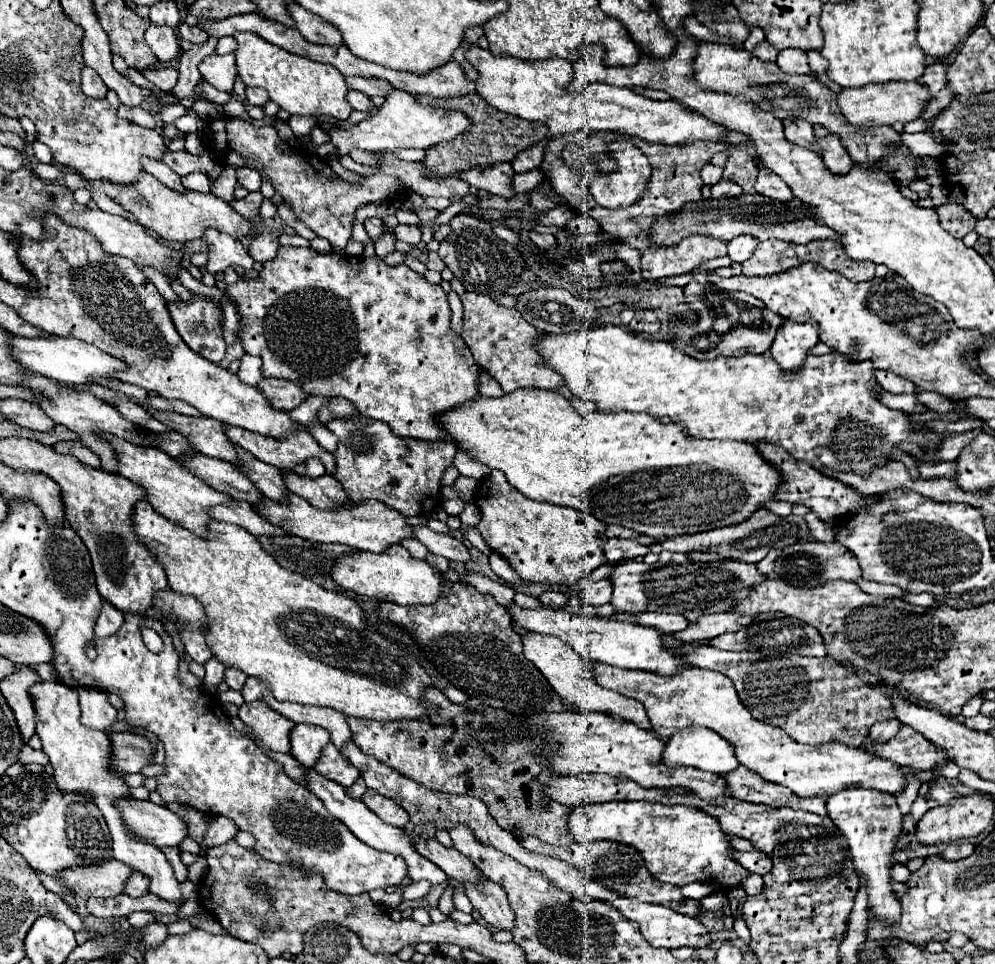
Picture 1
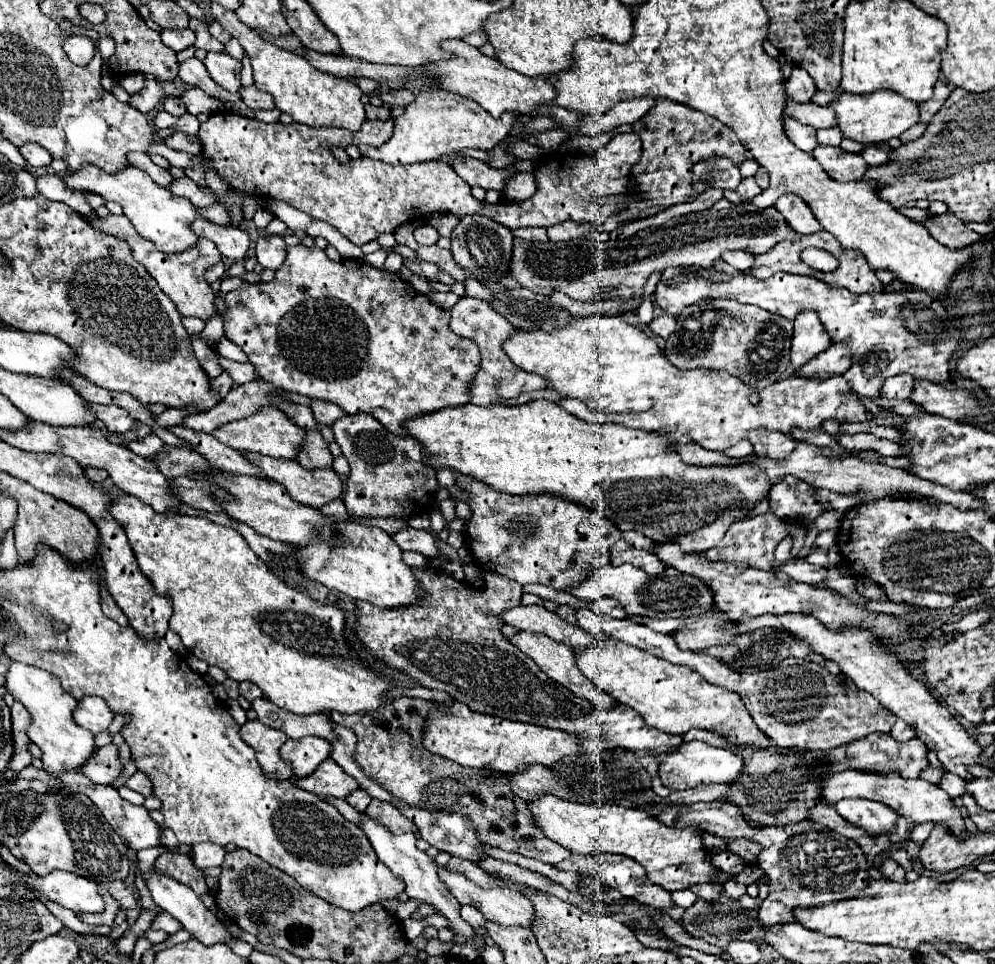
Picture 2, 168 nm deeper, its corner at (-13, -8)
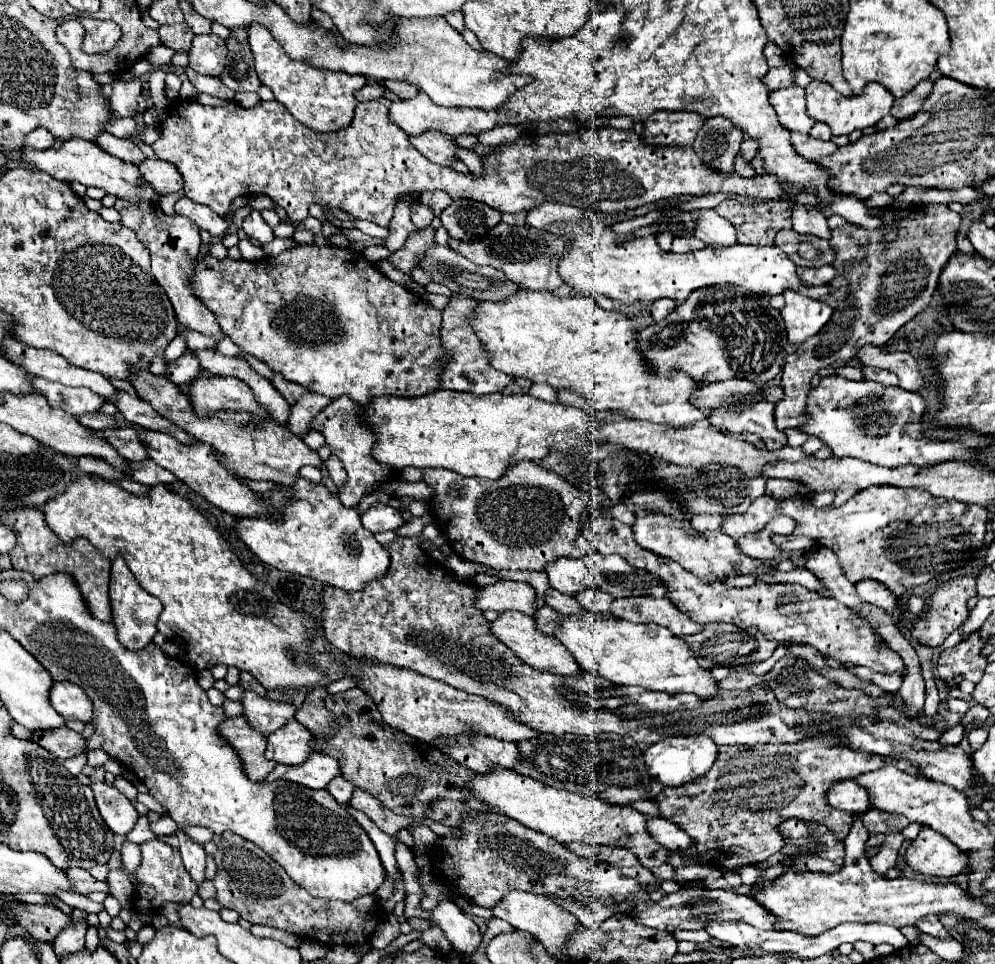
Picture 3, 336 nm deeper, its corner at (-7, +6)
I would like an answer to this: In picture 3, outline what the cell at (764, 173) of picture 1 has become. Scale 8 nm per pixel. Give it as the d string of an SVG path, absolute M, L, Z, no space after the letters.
M794 205L792 207L792 223L798 233L810 233L828 239L830 229L826 223L826 215L812 205Z

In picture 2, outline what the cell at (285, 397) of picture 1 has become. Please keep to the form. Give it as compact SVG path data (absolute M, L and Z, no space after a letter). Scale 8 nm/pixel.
M250 381L246 385L238 385L226 395L224 401L214 405L210 411L188 415L184 419L184 425L194 431L212 433L214 427L220 427L234 419L248 417L254 411L258 411L262 405L268 405L270 395L280 397L278 389L274 389L270 383L264 381Z

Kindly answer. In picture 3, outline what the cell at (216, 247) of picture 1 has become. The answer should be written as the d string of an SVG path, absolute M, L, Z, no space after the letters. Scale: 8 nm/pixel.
M182 197L182 199L176 201L174 209L176 209L178 215L188 217L188 219L194 221L200 229L208 231L214 239L222 239L224 235L228 235L230 223L228 223L224 217L220 217L218 213L214 213L212 209L208 209L206 205L200 205L200 203L190 201L188 197Z

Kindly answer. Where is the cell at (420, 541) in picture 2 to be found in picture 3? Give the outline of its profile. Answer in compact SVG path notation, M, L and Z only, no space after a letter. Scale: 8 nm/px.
M374 503L364 515L362 515L362 525L370 529L372 533L382 533L382 531L396 531L402 527L406 521L402 513L390 505Z

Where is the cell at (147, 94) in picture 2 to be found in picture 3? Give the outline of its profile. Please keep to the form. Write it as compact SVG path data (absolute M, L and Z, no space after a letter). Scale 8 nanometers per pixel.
M140 77L132 81L116 79L110 85L102 85L104 97L110 101L110 109L116 117L136 117L138 115L138 97L142 95Z

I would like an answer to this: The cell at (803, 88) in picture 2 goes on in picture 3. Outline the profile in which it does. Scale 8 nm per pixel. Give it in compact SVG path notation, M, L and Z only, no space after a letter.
M782 65L782 67L774 67L766 73L764 77L764 83L768 85L768 89L776 91L776 89L782 89L782 87L792 87L794 85L794 75L796 75L796 67L792 65Z

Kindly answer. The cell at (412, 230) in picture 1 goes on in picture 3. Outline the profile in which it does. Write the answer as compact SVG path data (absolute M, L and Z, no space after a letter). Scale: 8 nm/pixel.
M412 203L412 223L416 225L416 229L424 229L432 223L434 215L430 211L430 207L422 205L422 203Z

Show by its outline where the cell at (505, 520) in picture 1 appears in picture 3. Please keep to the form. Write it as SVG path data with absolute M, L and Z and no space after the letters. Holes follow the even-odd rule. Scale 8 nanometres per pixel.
M516 463L504 473L504 477L490 481L490 479L476 479L476 477L464 477L458 473L452 473L448 469L424 469L422 479L438 493L434 497L434 515L438 519L438 525L446 529L448 541L456 555L468 561L484 563L496 569L526 569L526 571L544 571L548 563L560 559L560 557L584 557L590 551L590 543L582 535L582 525L586 519L598 515L604 519L610 519L612 501L604 495L590 495L570 481L562 479L558 473L552 473L538 463ZM598 503L600 511L590 511L590 505Z

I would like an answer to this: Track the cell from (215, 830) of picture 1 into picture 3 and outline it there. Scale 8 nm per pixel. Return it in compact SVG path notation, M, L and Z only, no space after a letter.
M176 831L176 837L180 841L180 853L184 859L184 867L190 873L192 881L202 883L204 879L204 863L206 863L206 851L204 845L188 837L184 831Z

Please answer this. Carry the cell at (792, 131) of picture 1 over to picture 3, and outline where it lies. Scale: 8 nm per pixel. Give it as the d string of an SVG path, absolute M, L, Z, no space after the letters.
M794 85L788 89L778 89L770 93L770 103L778 113L778 121L788 131L808 133L816 121L806 113L806 93L802 87Z

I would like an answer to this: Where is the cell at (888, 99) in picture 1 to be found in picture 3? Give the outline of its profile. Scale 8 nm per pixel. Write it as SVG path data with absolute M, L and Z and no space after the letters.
M812 81L806 87L806 107L808 107L808 115L814 117L816 121L826 123L834 135L850 135L856 129L864 129L870 125L876 125L882 117L886 117L892 109L894 97L888 93L888 89L884 89L882 85L866 85L864 93L860 95L852 95L852 97L844 97L840 93L836 93L828 83L824 81Z

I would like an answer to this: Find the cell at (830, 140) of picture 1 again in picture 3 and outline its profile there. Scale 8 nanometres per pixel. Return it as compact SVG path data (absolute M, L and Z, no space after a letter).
M792 133L792 145L802 157L812 159L812 161L826 157L826 155L832 155L838 149L838 145L832 141L814 139L812 135L802 135L802 133Z

